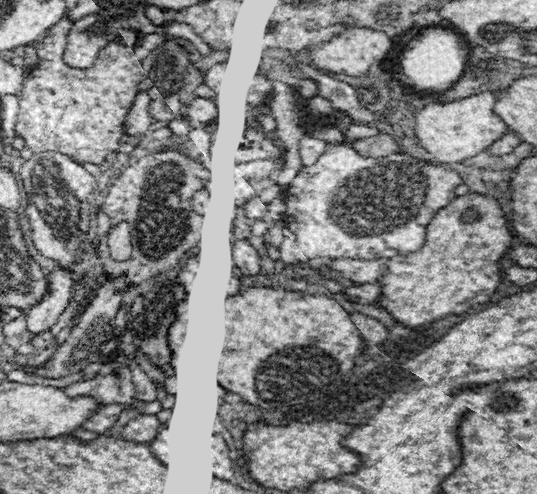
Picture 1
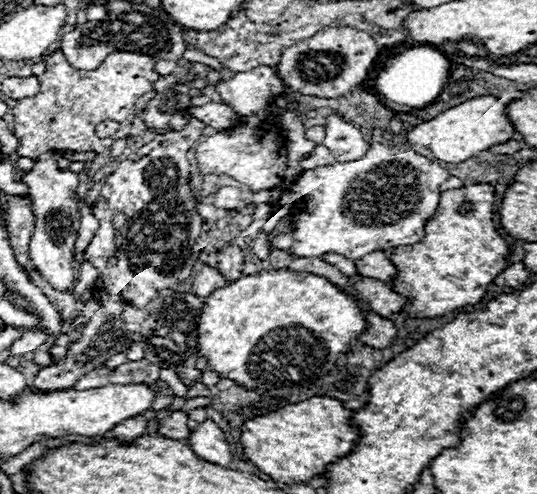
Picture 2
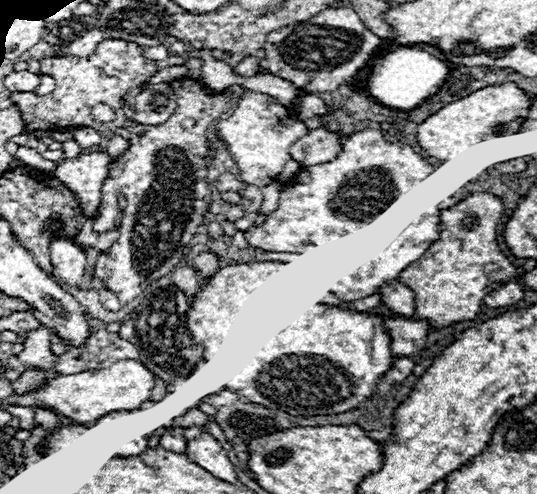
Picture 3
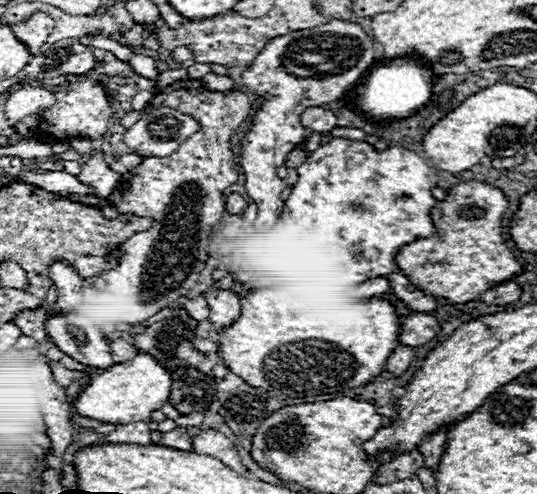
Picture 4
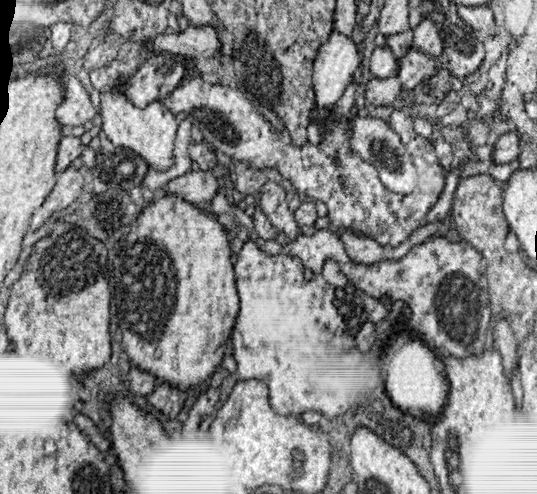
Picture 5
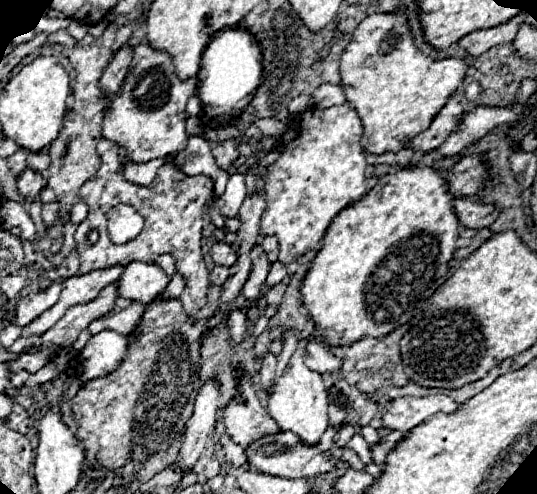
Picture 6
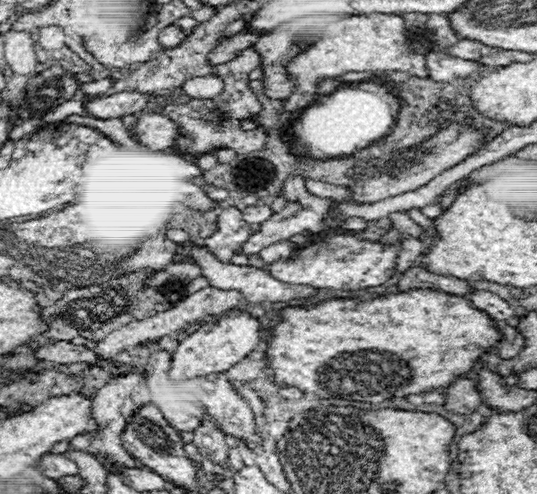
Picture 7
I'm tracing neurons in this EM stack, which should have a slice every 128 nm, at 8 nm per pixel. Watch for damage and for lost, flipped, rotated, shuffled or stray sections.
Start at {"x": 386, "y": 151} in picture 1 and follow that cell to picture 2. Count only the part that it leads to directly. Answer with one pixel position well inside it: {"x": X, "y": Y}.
{"x": 344, "y": 143}

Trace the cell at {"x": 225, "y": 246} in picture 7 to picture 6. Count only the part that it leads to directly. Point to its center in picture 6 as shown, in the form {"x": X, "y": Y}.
{"x": 222, "y": 253}

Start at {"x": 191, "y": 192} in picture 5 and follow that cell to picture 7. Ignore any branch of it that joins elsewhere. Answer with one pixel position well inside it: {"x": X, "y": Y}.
{"x": 223, "y": 404}

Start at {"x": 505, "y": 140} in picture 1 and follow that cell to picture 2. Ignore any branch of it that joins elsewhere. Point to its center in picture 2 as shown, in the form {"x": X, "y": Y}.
{"x": 512, "y": 146}

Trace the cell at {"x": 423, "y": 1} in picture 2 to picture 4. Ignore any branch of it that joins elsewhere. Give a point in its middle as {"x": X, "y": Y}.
{"x": 381, "y": 2}

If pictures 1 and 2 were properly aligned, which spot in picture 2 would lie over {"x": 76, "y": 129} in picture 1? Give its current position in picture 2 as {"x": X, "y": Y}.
{"x": 77, "y": 128}

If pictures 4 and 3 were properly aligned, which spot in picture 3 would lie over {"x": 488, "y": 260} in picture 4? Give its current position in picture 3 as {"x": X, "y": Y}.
{"x": 488, "y": 267}

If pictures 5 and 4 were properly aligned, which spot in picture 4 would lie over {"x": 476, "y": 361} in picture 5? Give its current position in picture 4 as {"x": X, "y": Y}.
{"x": 370, "y": 35}

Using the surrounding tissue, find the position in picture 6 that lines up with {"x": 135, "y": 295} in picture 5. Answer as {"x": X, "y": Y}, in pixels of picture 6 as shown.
{"x": 404, "y": 289}

